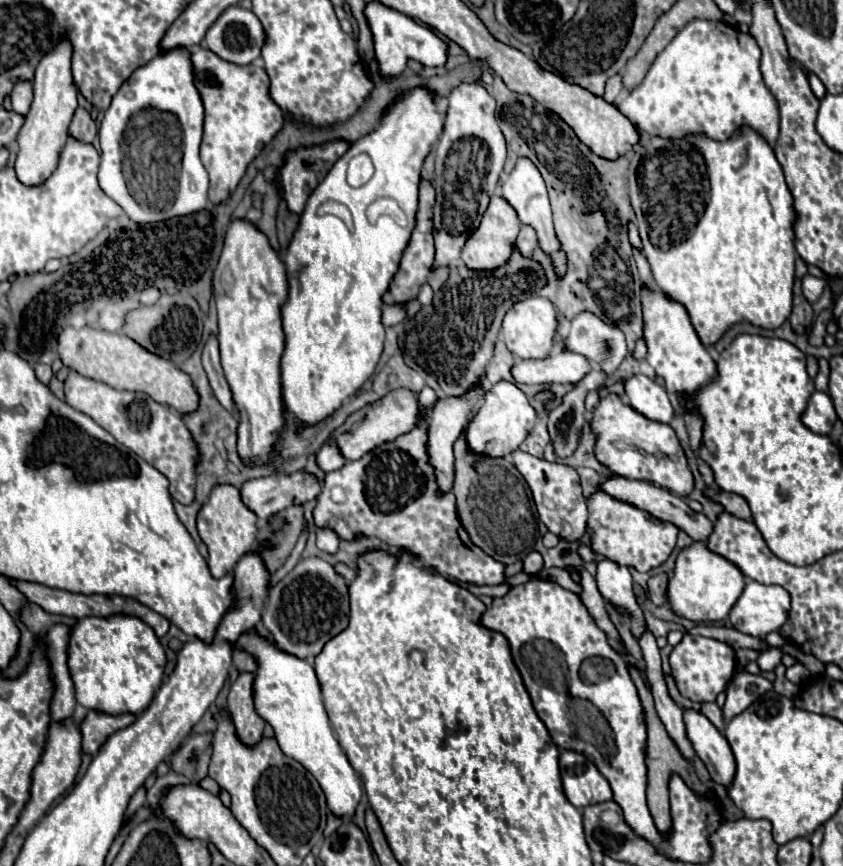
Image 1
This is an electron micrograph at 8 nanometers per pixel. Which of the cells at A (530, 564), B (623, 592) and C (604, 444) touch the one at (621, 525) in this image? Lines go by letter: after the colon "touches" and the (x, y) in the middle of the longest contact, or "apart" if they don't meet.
A: apart
B: touches (617, 562)
C: apart

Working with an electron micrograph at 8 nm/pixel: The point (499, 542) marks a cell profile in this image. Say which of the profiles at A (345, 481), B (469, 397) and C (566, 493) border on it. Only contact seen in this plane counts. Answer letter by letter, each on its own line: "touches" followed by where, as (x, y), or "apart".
A: touches (469, 535)
B: touches (454, 462)
C: touches (520, 473)

